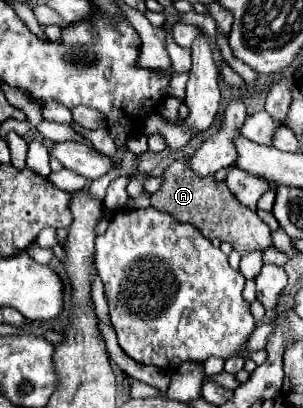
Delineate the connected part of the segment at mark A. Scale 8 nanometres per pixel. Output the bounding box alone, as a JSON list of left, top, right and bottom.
[151,156,271,252]

